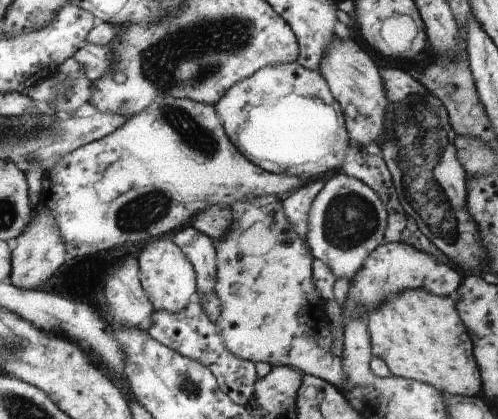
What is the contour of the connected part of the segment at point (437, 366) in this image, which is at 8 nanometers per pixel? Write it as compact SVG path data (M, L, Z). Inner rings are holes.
M408 289L372 309L366 321L371 338L371 351L384 360L392 375L428 383L443 394L476 397L482 392L482 372L475 359L474 344L452 297L438 297L422 289Z

